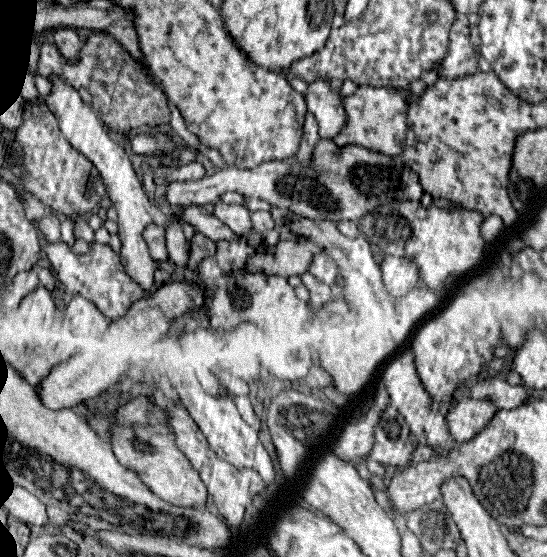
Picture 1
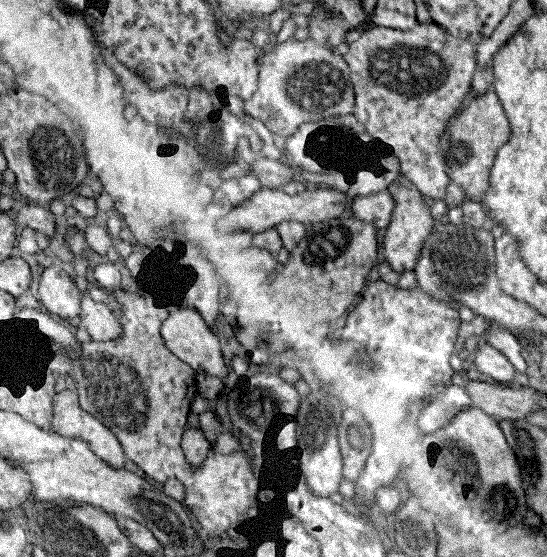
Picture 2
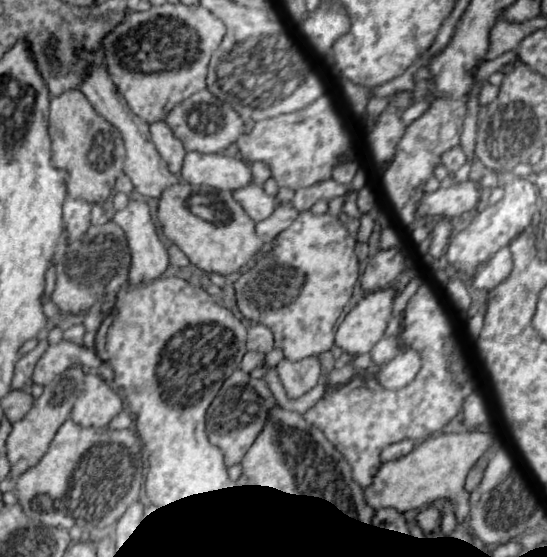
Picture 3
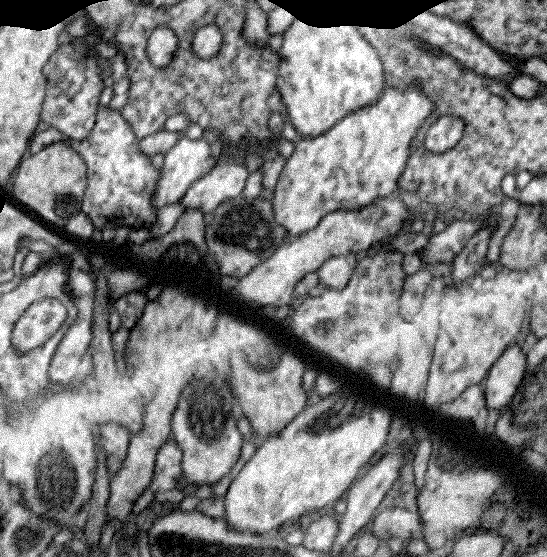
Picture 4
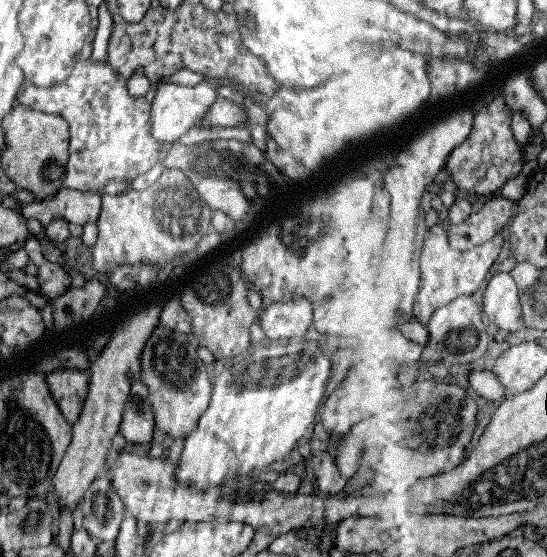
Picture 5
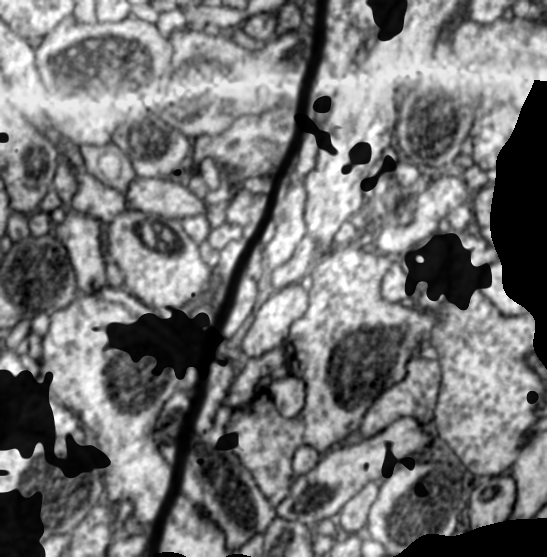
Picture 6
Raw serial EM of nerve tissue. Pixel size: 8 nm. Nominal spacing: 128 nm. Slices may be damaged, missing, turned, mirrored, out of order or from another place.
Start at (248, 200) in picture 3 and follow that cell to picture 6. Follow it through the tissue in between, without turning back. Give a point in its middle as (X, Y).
(197, 229)

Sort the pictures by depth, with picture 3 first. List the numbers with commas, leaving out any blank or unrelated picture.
3, 6, 2, 1, 5, 4

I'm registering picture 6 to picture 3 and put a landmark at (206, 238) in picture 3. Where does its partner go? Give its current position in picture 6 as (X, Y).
(140, 261)

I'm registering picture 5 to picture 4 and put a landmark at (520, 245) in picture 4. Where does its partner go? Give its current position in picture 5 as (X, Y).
(480, 161)

